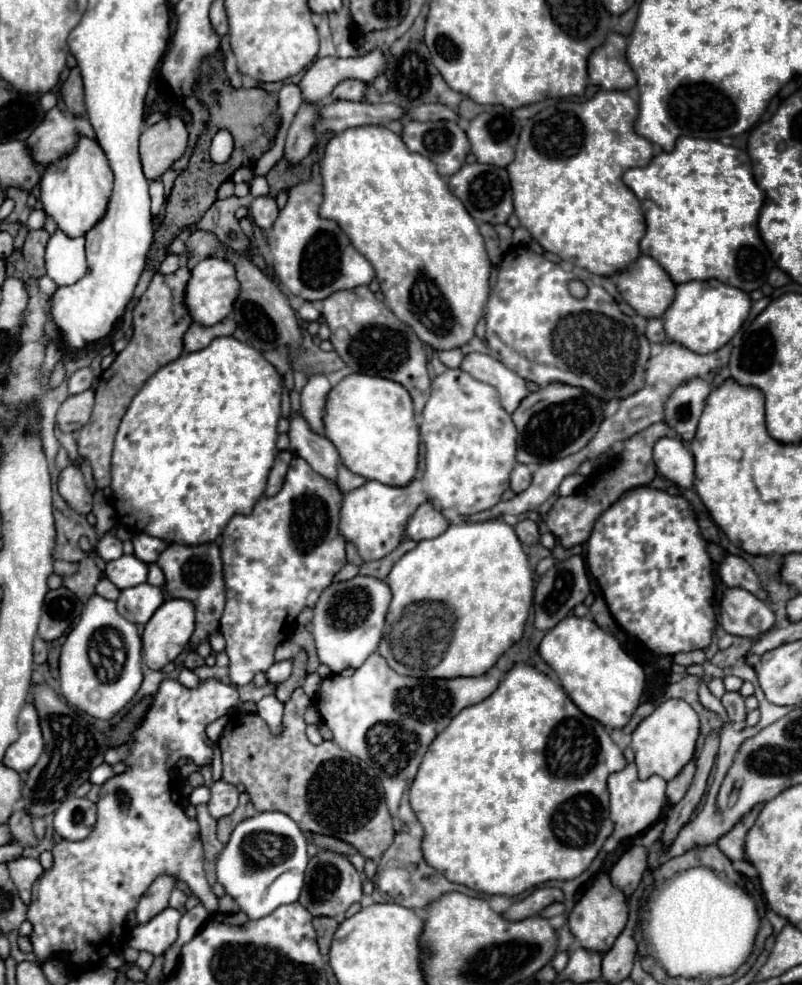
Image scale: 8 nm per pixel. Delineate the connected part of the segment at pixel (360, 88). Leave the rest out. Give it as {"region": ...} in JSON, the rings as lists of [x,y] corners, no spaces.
{"region":[[[346,79],[342,83],[338,83],[332,91],[332,99],[338,101],[362,101],[364,99],[364,91],[366,91],[366,83],[356,81],[356,79]]]}

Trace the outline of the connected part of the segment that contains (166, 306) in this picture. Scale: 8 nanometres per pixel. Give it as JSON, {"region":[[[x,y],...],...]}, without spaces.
{"region":[[[182,265],[172,275],[156,273],[140,299],[140,305],[134,309],[134,335],[124,351],[118,353],[116,361],[100,375],[100,383],[96,387],[96,405],[90,421],[80,429],[78,453],[84,459],[90,459],[94,469],[94,481],[98,487],[110,485],[110,465],[114,451],[114,437],[124,417],[132,397],[140,391],[140,387],[166,363],[178,359],[184,351],[184,333],[192,325],[192,315],[186,307],[184,295],[186,285],[190,281],[190,267]]]}

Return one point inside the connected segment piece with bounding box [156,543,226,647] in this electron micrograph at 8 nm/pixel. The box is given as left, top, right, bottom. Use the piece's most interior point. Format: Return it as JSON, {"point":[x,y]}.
{"point":[195,573]}

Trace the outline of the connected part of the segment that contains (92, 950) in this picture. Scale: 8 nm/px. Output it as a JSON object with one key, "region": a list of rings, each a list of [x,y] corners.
{"region":[[[164,679],[154,703],[144,717],[142,725],[132,735],[132,749],[126,757],[130,767],[126,773],[120,773],[108,779],[102,785],[98,799],[98,821],[92,833],[82,841],[66,841],[54,845],[54,867],[46,869],[32,887],[32,903],[28,907],[28,921],[34,925],[30,941],[34,945],[34,955],[38,963],[54,959],[56,953],[64,953],[74,965],[86,967],[102,963],[110,951],[120,951],[122,941],[126,939],[128,913],[138,907],[140,897],[150,887],[158,875],[172,875],[188,883],[194,897],[202,901],[208,913],[218,913],[218,897],[212,893],[204,869],[202,869],[202,843],[198,843],[198,823],[196,819],[186,817],[180,801],[176,801],[176,785],[173,768],[178,760],[186,758],[197,766],[210,765],[212,749],[206,745],[206,725],[226,715],[230,707],[238,703],[238,691],[232,685],[208,679],[202,681],[198,689],[186,689],[174,679]]]}

